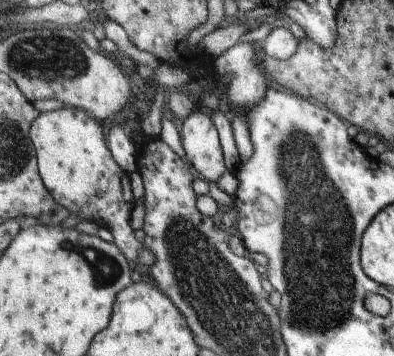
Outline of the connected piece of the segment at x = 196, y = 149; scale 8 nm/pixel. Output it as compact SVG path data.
M200 111L182 121L180 139L186 159L204 179L217 182L227 171L220 132L213 117Z

